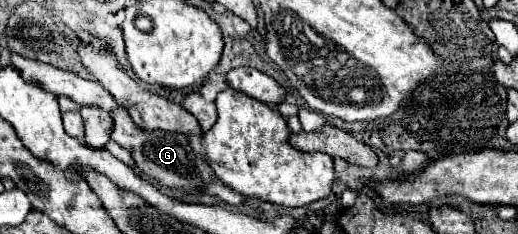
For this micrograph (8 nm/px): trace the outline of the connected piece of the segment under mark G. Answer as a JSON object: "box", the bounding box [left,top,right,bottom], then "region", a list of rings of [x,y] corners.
{"box":[112,107,216,193],"region":[[[124,107],[114,109],[114,127],[112,127],[112,141],[116,141],[118,145],[122,145],[124,149],[130,151],[132,159],[136,161],[136,167],[146,173],[148,177],[158,179],[162,185],[168,187],[180,187],[186,193],[198,193],[198,185],[200,183],[210,183],[216,181],[212,169],[194,155],[194,151],[190,149],[188,137],[182,133],[172,133],[172,131],[146,131],[140,129],[132,119],[130,113]]]}

